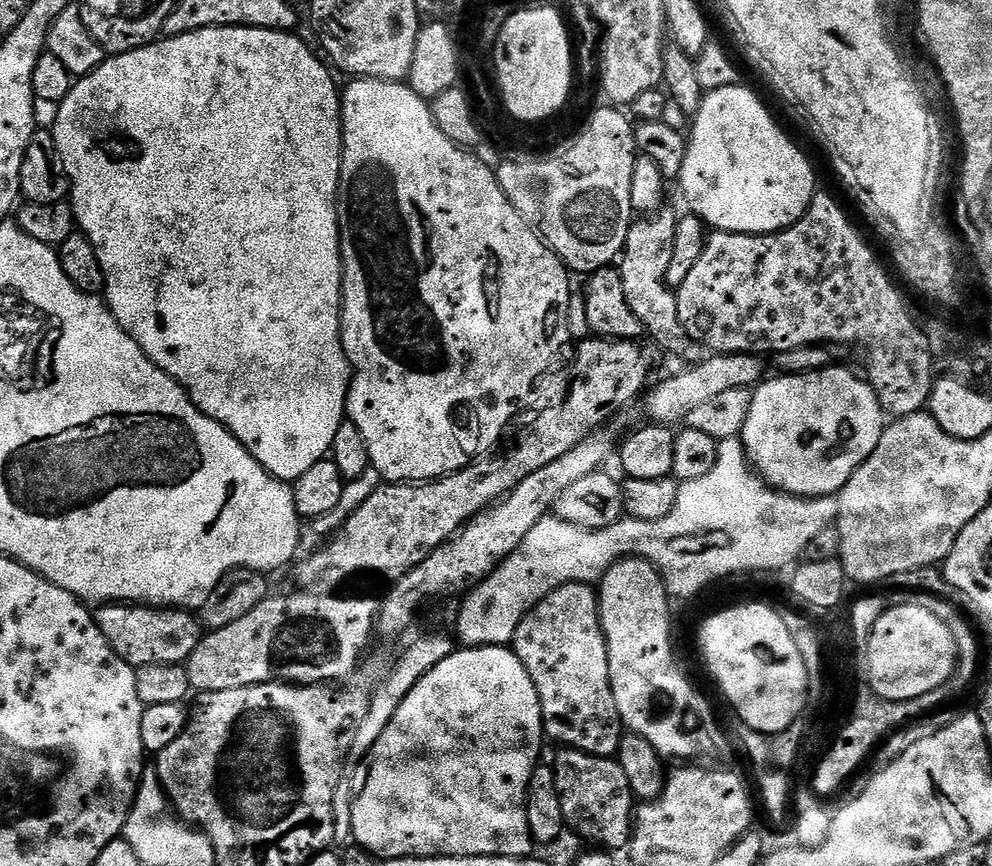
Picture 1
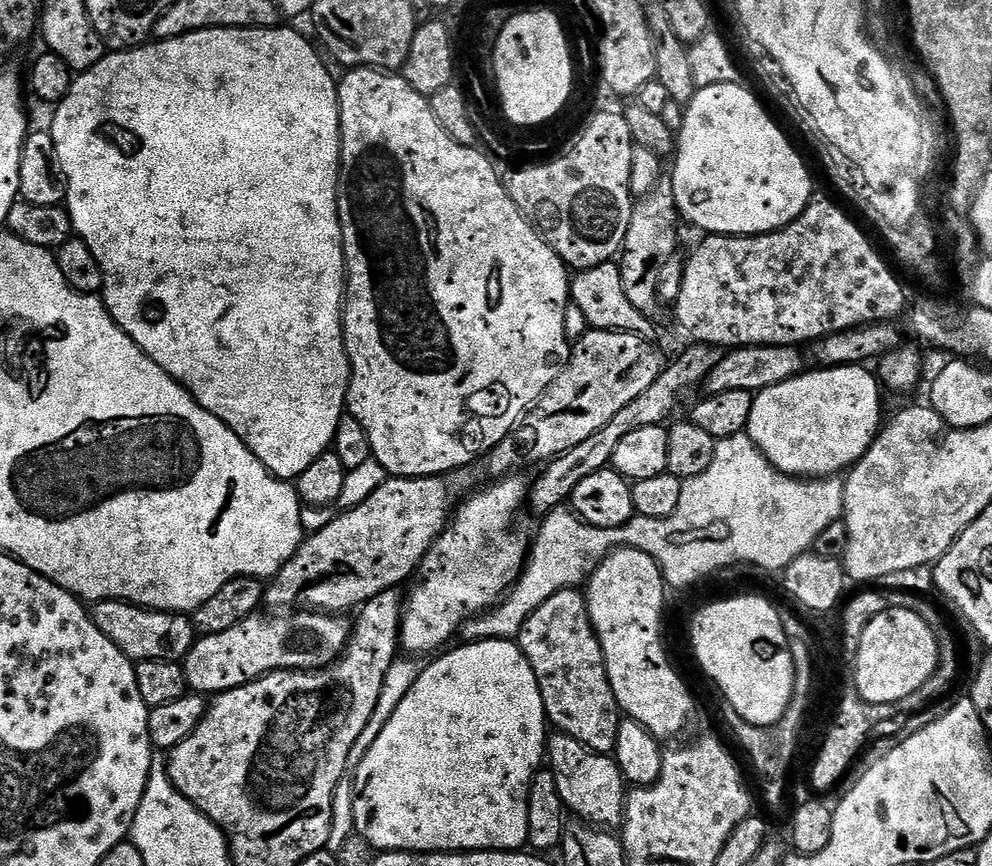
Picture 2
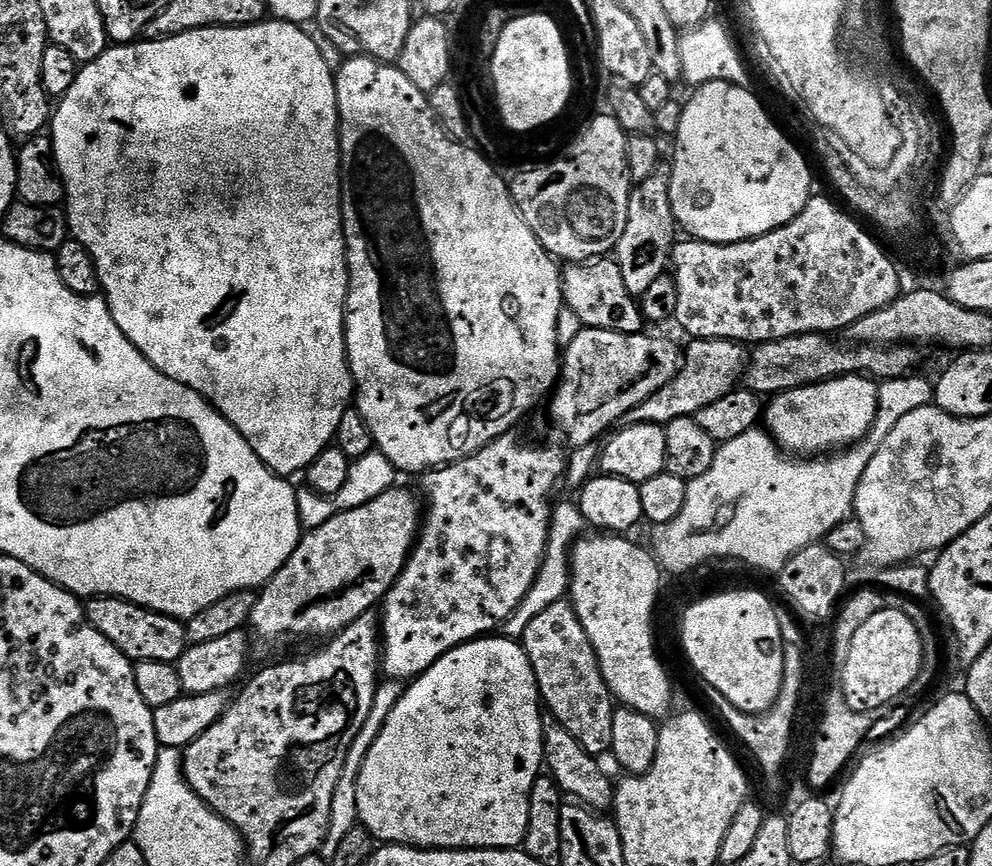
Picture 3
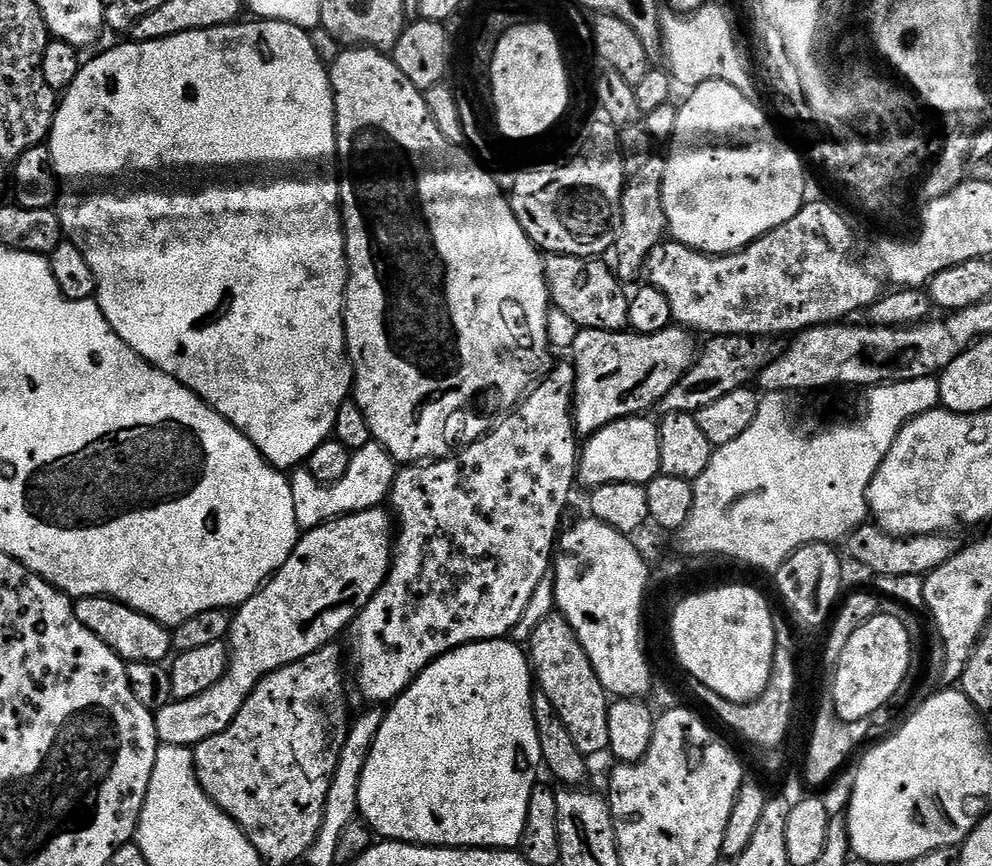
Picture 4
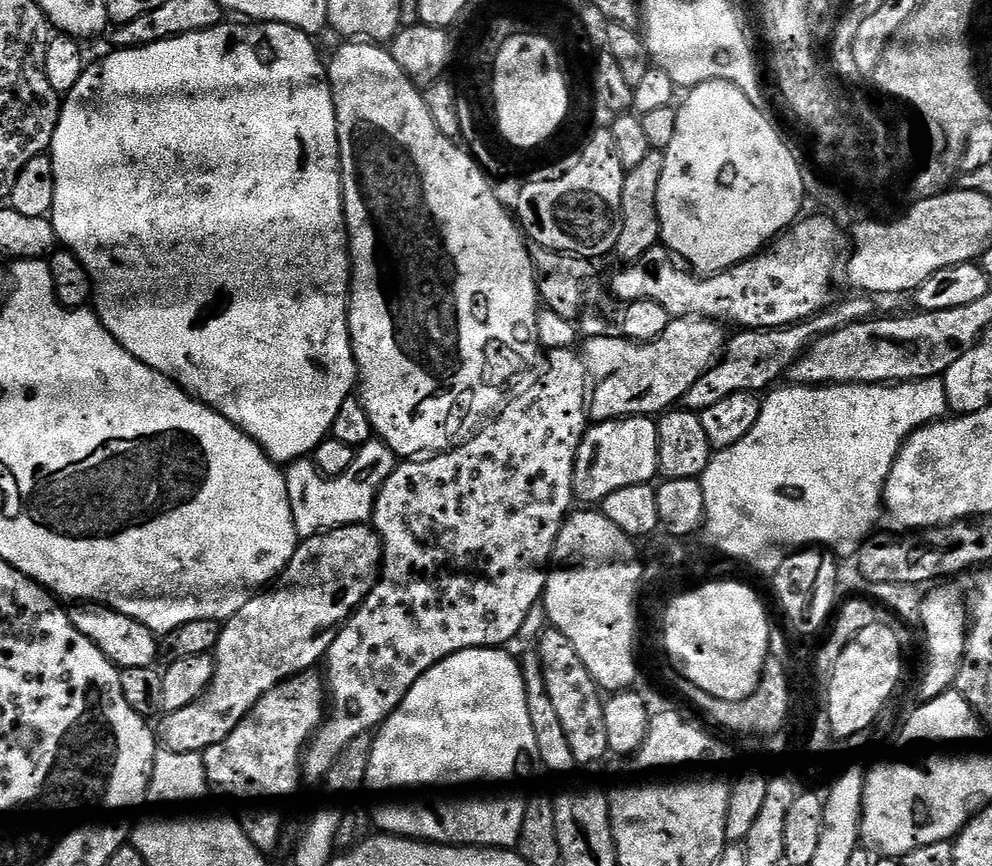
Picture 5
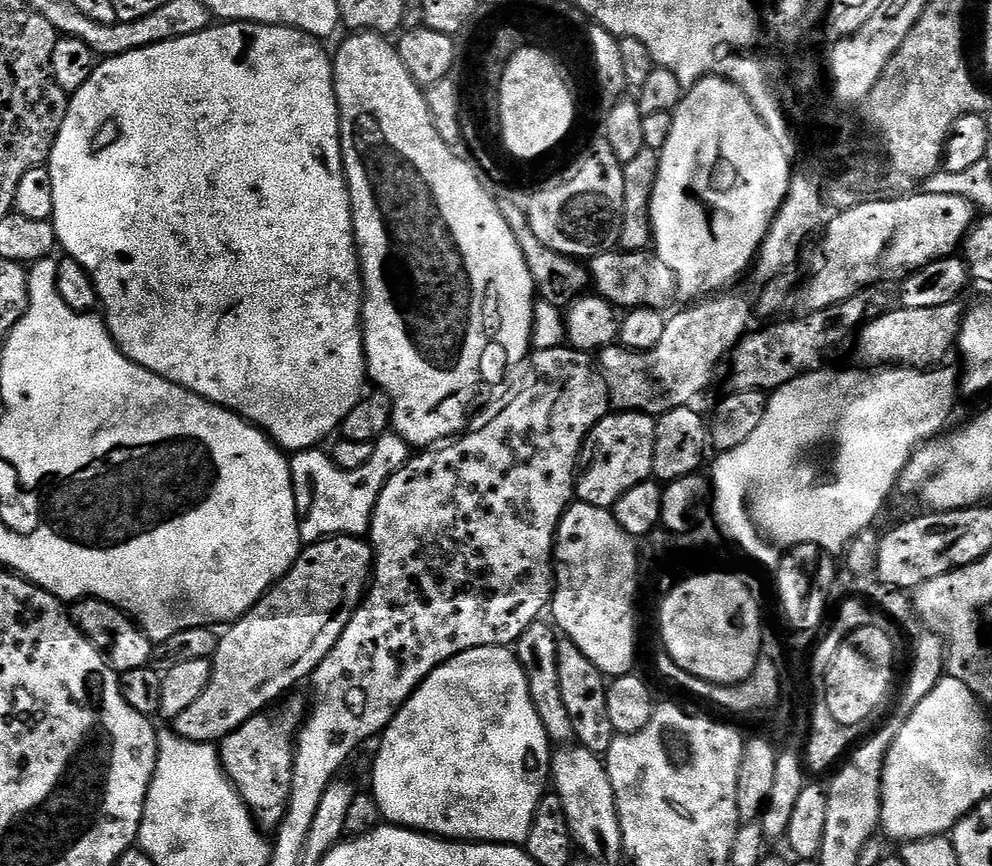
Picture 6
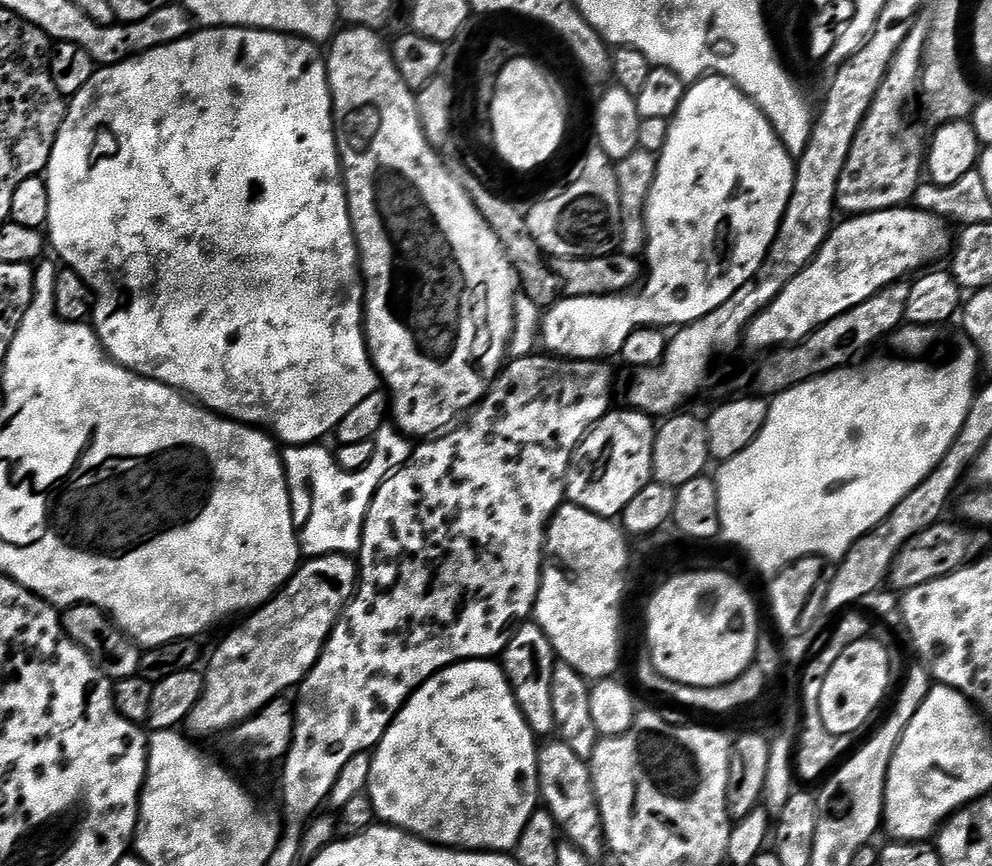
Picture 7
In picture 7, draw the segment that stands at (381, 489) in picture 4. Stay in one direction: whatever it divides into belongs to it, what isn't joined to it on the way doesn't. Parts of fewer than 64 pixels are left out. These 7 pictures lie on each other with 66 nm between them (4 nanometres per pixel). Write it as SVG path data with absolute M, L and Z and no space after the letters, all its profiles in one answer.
M319 443L288 446L282 452L301 553L308 558L329 556L335 552L359 553L368 507L376 489L383 480L388 479L393 467L392 460L380 454L371 466L360 472L347 472L338 466L331 451L320 447L324 446Z

